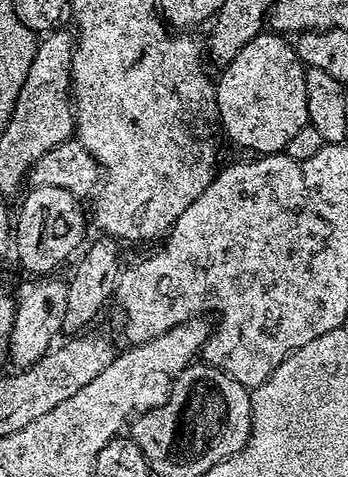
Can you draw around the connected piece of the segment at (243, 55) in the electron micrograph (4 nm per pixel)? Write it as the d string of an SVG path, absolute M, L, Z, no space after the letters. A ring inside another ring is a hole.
M265 31L258 34L234 59L223 66L224 74L220 81L215 82L216 102L220 112L220 124L223 132L236 145L249 149L252 155L267 155L269 153L283 153L288 148L290 139L302 127L308 124L306 111L306 66L291 44L288 45L283 36L275 31Z

